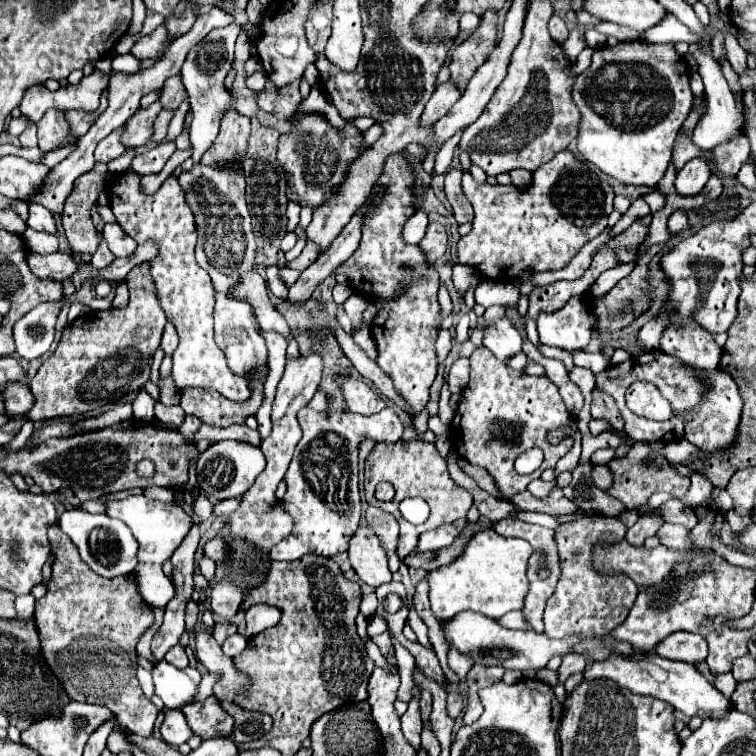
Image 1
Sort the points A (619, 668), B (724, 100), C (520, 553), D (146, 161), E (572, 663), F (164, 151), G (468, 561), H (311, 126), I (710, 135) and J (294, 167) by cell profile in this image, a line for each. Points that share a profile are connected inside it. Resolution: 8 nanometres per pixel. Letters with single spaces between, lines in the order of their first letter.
A
B I
C G
D F
E
H J

